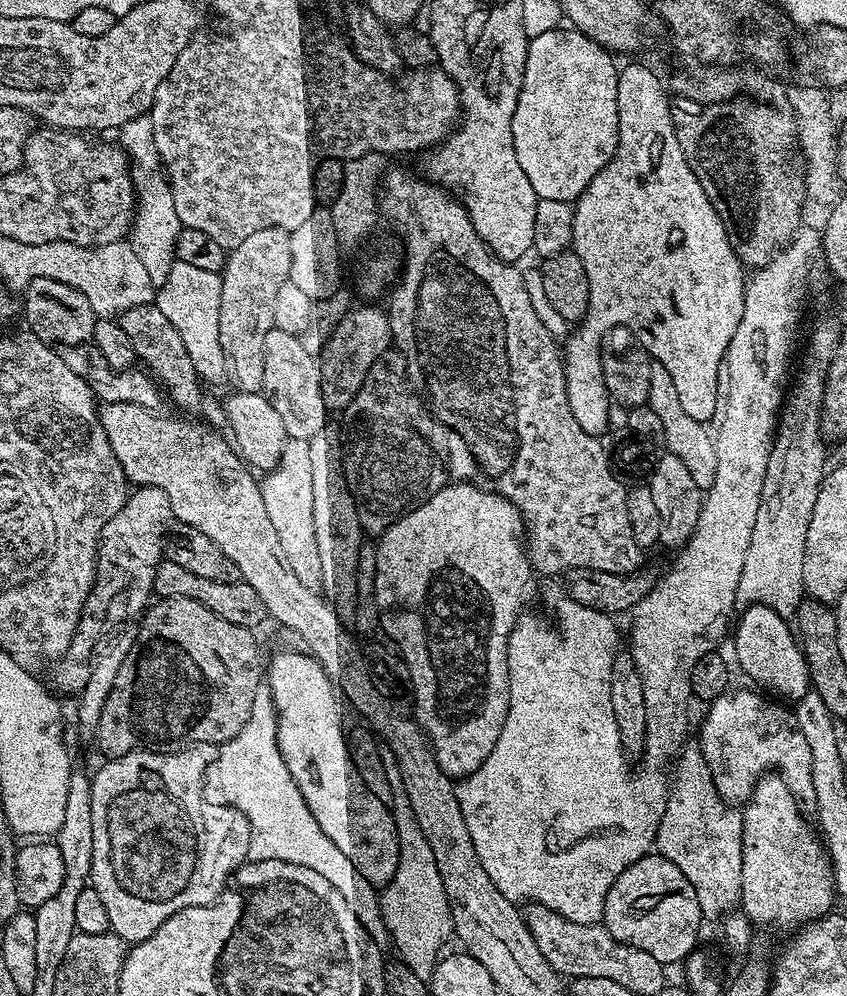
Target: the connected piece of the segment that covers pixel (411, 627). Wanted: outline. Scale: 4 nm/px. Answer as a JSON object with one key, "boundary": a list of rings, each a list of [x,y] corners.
{"boundary":[[[449,482],[442,490],[438,490],[438,494],[434,494],[425,504],[419,504],[417,508],[408,512],[401,520],[394,522],[390,527],[382,533],[376,544],[376,577],[374,578],[374,594],[376,595],[376,611],[380,613],[380,624],[386,630],[389,641],[398,649],[400,657],[406,662],[406,666],[410,670],[410,678],[412,679],[412,696],[416,700],[416,712],[414,711],[414,719],[420,725],[425,736],[428,737],[428,743],[432,746],[432,753],[436,756],[438,766],[444,773],[453,778],[463,778],[474,774],[474,770],[478,770],[478,766],[482,766],[482,762],[486,762],[486,758],[490,758],[490,750],[494,750],[494,746],[498,742],[498,734],[502,734],[502,726],[506,722],[506,714],[508,713],[508,703],[510,702],[510,682],[508,681],[508,639],[512,633],[512,627],[516,625],[520,612],[532,600],[532,595],[537,595],[538,584],[536,588],[537,573],[534,571],[531,562],[528,561],[528,554],[525,544],[526,533],[524,531],[524,519],[520,517],[520,511],[513,506],[506,498],[502,498],[496,492],[487,492],[481,488],[475,488],[473,484],[467,482]]]}

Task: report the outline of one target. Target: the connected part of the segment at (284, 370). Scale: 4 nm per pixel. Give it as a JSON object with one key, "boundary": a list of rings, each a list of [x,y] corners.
{"boundary":[[[272,328],[270,334],[266,334],[266,374],[264,375],[264,386],[262,394],[270,402],[270,406],[274,406],[274,411],[278,414],[278,418],[282,418],[282,426],[286,430],[289,441],[309,440],[314,438],[314,434],[318,434],[318,430],[322,430],[322,426],[329,423],[330,409],[324,403],[324,396],[320,392],[320,365],[317,357],[310,354],[309,351],[302,346],[299,335],[286,330],[278,330]]]}

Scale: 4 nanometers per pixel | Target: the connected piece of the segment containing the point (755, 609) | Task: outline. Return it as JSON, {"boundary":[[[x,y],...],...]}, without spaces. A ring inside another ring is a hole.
{"boundary":[[[750,604],[743,609],[731,633],[732,648],[736,651],[736,660],[740,668],[756,684],[777,692],[779,699],[784,702],[801,700],[810,691],[808,667],[804,651],[800,648],[794,628],[785,617],[779,616],[761,604]]]}

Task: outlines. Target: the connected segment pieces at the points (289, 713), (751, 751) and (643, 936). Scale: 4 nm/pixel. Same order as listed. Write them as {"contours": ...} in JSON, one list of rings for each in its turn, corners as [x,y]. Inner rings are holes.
{"contours":[[[[307,651],[280,652],[266,664],[266,687],[272,696],[272,704],[276,707],[276,741],[278,750],[286,762],[286,770],[294,778],[302,798],[306,798],[306,806],[310,806],[310,814],[314,814],[314,822],[322,826],[322,834],[354,862],[358,874],[366,878],[373,886],[383,886],[392,881],[394,874],[400,869],[400,838],[396,832],[396,820],[392,817],[389,805],[379,800],[362,782],[358,770],[348,752],[346,728],[340,721],[340,704],[338,693],[322,666]]],[[[734,688],[711,701],[707,707],[708,714],[700,732],[703,755],[711,766],[717,793],[727,805],[743,805],[751,797],[760,777],[773,772],[783,778],[797,800],[815,801],[810,746],[798,727],[795,713],[774,702],[750,690]]],[[[649,854],[634,862],[610,886],[610,894],[606,894],[606,906],[604,907],[604,928],[617,940],[623,944],[629,944],[632,948],[646,950],[646,954],[651,954],[653,958],[658,958],[658,962],[665,966],[671,964],[679,965],[687,960],[690,953],[697,951],[696,939],[700,936],[700,915],[698,898],[695,897],[695,890],[690,882],[686,880],[686,875],[678,870],[674,863],[668,861],[666,857],[659,854]]]]}

